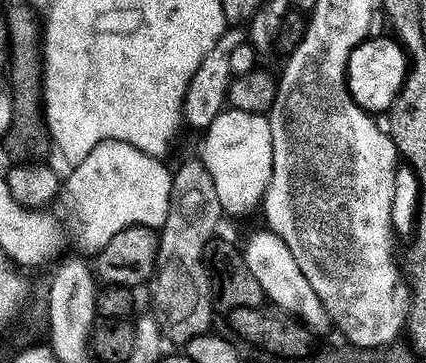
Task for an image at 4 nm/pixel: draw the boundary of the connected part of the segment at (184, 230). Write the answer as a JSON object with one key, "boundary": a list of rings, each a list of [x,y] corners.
{"boundary":[[[193,157],[193,159],[187,160],[177,171],[174,170],[172,176],[168,215],[158,236],[156,265],[149,282],[149,289],[151,289],[155,307],[153,308],[154,314],[161,324],[162,336],[168,342],[173,341],[178,345],[184,345],[195,335],[203,335],[210,330],[211,315],[214,315],[215,309],[209,295],[209,275],[205,271],[204,253],[206,245],[218,232],[216,229],[220,219],[223,219],[224,211],[219,205],[219,197],[216,196],[215,183],[211,178],[211,173],[208,173],[200,158]]]}

